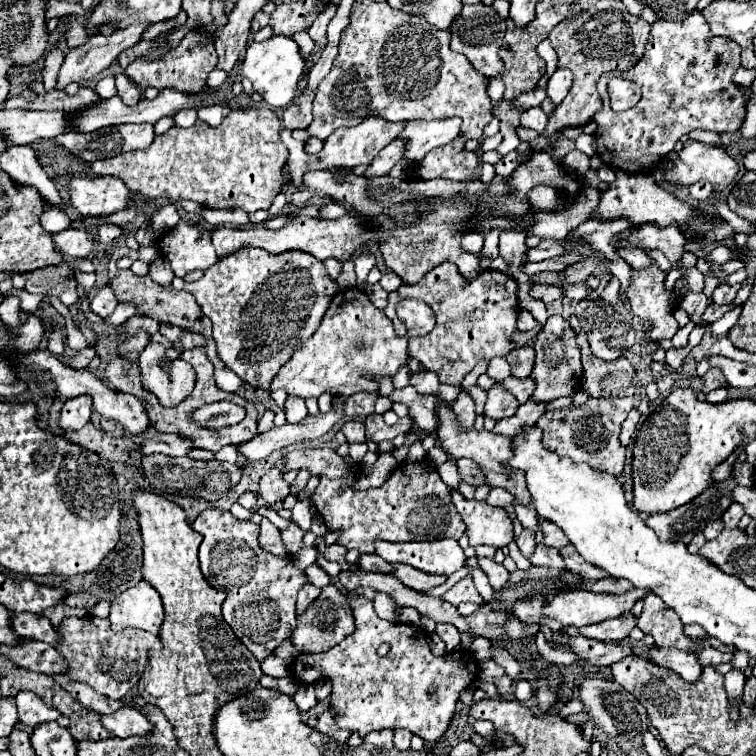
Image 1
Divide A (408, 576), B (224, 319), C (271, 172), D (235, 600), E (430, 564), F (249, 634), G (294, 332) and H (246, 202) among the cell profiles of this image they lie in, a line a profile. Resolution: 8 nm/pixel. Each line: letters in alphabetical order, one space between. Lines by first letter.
A
B G
C H
D F
E

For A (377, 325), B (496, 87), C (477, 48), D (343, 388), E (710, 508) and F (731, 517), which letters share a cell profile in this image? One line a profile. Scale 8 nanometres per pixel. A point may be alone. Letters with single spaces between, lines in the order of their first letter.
A D
B
C
E
F

